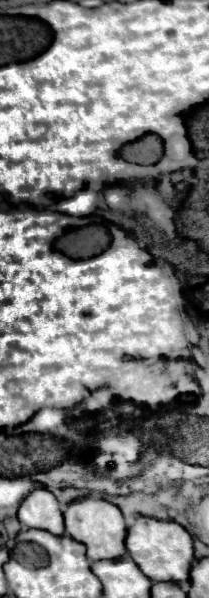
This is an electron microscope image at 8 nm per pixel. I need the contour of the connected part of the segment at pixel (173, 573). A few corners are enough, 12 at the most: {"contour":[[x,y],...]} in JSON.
{"contour":[[137,518],[125,546],[153,582],[187,582],[193,540],[173,520]]}

